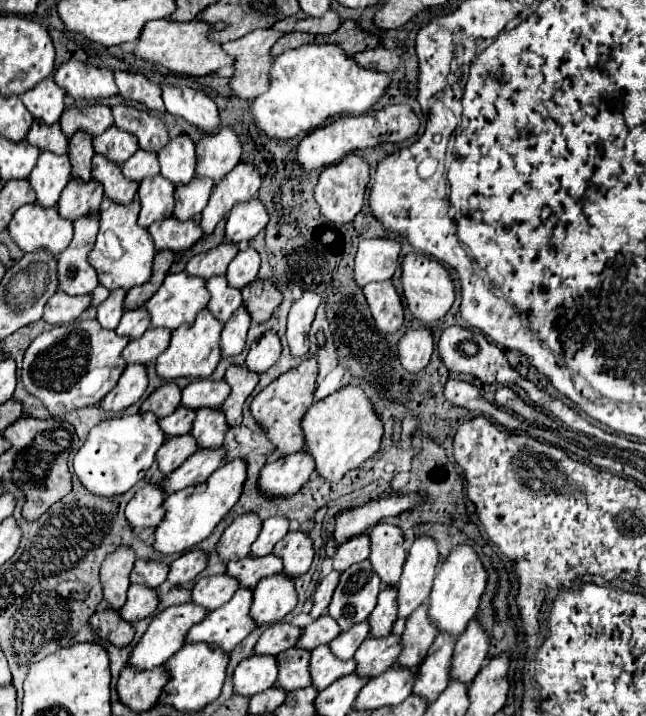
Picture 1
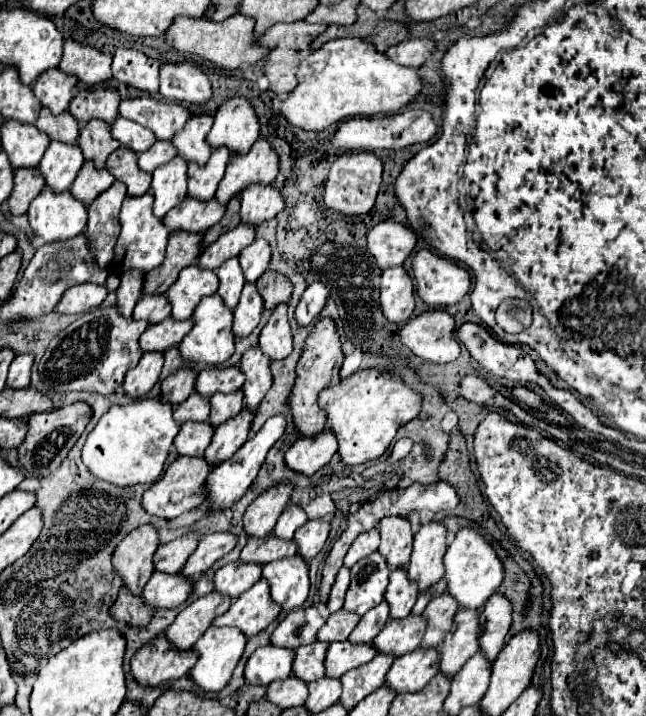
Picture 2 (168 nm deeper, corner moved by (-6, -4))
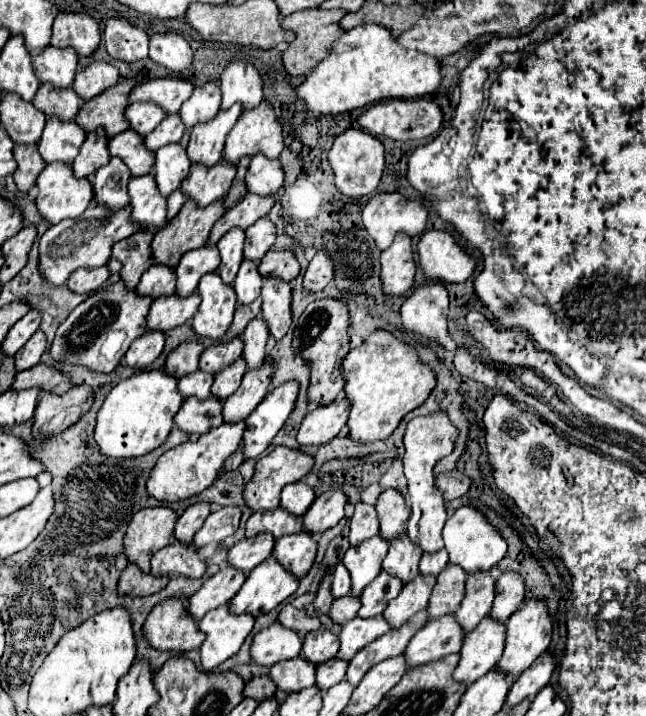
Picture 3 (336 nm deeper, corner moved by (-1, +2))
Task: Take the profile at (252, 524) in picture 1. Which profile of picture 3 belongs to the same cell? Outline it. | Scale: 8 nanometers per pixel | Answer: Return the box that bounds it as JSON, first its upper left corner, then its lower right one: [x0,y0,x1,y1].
[245,446,313,510]

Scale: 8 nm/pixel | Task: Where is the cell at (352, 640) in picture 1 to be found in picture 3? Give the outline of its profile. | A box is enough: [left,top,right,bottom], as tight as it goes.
[359,570,403,618]

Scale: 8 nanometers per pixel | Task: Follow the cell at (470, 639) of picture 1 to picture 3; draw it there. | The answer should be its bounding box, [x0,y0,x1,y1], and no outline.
[491,572,525,622]

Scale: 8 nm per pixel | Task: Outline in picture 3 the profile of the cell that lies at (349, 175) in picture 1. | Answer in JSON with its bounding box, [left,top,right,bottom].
[329,128,385,198]

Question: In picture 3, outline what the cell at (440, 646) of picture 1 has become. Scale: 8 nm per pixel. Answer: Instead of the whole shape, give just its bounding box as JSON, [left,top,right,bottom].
[455,572,495,632]

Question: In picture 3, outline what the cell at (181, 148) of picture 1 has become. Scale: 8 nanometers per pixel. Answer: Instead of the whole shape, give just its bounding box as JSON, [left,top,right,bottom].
[179,80,221,128]

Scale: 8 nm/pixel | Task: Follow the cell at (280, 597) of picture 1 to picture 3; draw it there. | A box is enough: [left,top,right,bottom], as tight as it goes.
[273,530,317,578]

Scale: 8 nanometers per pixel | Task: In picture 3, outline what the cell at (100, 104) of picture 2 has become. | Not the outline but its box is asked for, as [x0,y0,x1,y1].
[73,62,119,100]

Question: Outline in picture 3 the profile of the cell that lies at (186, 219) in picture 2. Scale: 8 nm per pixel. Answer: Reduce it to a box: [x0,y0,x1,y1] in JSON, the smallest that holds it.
[181,158,237,206]

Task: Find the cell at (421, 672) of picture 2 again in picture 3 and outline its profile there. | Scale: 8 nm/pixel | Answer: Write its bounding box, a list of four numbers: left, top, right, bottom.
[403,614,465,666]

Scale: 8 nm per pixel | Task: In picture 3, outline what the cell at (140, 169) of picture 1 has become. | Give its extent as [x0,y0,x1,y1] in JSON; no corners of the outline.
[145,114,185,152]

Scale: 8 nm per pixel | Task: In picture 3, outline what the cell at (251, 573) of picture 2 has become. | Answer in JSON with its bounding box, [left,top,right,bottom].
[229,532,275,574]

